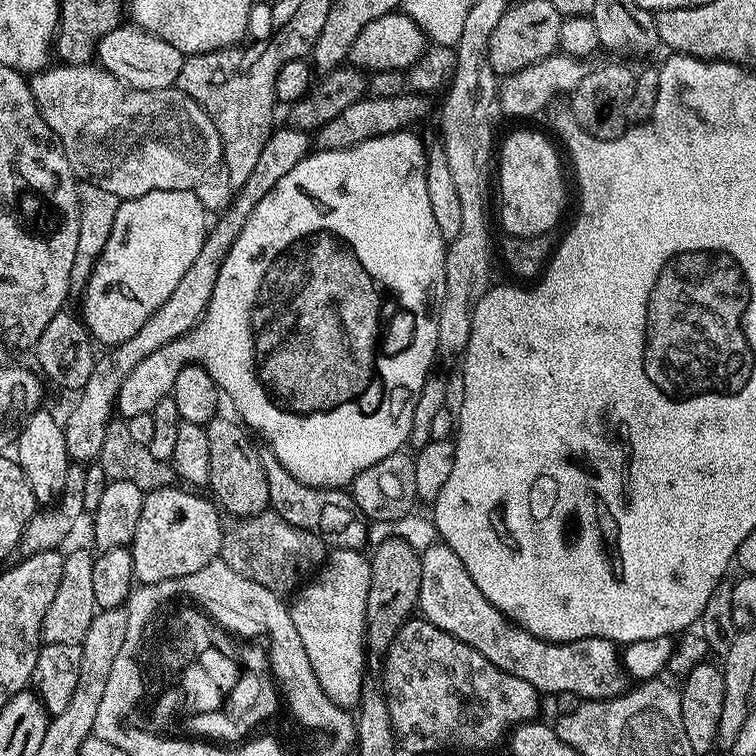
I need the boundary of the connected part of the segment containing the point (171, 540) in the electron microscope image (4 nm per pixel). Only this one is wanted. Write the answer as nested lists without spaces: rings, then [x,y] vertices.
[[[173,486],[145,495],[138,530],[134,530],[130,545],[134,574],[140,584],[157,584],[195,574],[221,555],[226,544],[226,528],[222,520],[220,524],[221,509],[207,495],[199,496],[196,492],[199,491]]]

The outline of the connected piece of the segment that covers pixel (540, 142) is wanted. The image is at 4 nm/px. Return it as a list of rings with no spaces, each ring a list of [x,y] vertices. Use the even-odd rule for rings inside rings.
[[[520,128],[498,148],[500,224],[509,236],[541,236],[555,229],[564,212],[564,172],[556,148],[540,132]]]

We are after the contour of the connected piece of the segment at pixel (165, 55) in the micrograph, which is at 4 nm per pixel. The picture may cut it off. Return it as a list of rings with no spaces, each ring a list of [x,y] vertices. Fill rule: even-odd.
[[[131,22],[121,23],[120,27],[110,30],[110,34],[103,36],[100,43],[96,45],[95,54],[99,67],[105,68],[107,72],[114,74],[131,88],[142,90],[162,90],[173,87],[184,65],[184,58],[184,53],[174,50],[170,42],[136,27]]]

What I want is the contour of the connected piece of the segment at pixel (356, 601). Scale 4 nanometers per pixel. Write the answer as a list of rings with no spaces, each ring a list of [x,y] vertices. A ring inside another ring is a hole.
[[[336,548],[327,553],[315,576],[299,587],[289,603],[294,630],[305,647],[306,656],[310,659],[311,669],[314,670],[319,685],[336,705],[349,710],[359,705],[366,683],[365,612],[369,588],[369,557],[359,549]]]

